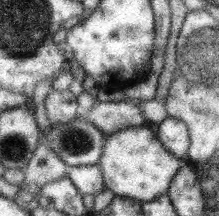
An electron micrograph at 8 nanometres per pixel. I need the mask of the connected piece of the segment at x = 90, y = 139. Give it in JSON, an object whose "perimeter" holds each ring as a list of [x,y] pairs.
{"perimeter":[[[79,116],[45,130],[47,145],[71,167],[99,164],[106,136],[93,122]]]}

